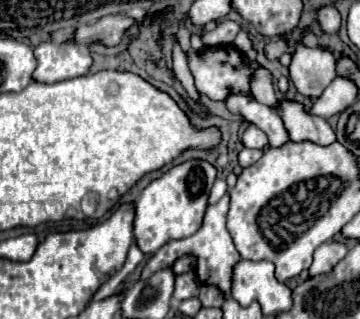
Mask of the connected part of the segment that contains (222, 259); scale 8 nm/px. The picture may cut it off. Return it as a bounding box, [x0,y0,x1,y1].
[140,195,240,297]

